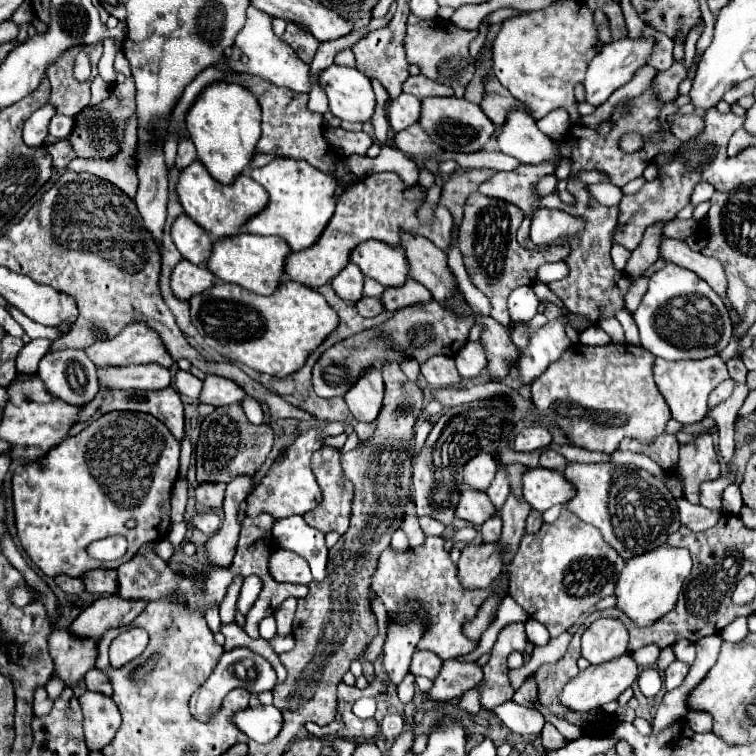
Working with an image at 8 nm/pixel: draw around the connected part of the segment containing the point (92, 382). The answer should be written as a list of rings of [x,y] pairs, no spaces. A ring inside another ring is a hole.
[[[59,350],[53,354],[45,354],[43,360],[39,362],[37,374],[43,380],[45,390],[69,406],[85,406],[95,398],[99,390],[95,364],[89,360],[89,356],[83,350]]]

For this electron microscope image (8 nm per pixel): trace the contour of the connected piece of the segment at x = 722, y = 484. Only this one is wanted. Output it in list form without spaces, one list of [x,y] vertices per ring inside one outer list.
[[[731,468],[727,474],[721,474],[717,480],[703,484],[703,488],[701,488],[701,506],[719,512],[721,510],[721,494],[733,482],[735,482],[735,470]]]

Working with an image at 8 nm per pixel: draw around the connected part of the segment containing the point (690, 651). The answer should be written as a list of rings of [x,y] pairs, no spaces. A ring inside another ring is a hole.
[[[679,640],[673,644],[673,650],[677,654],[679,660],[683,660],[685,664],[691,664],[695,660],[695,646],[693,642],[687,642],[687,640]]]

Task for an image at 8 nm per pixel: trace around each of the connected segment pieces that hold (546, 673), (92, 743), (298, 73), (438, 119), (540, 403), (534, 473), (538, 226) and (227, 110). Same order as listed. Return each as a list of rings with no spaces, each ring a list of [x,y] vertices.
[[[583,626],[575,632],[573,640],[571,640],[571,646],[567,648],[567,654],[555,662],[555,664],[543,664],[533,676],[537,680],[537,686],[539,686],[539,700],[545,708],[551,708],[553,714],[559,712],[559,702],[557,702],[557,696],[563,688],[563,684],[567,684],[567,680],[571,680],[571,676],[575,676],[579,672],[577,668],[577,660],[581,656],[581,634],[583,634]]]
[[[85,692],[79,698],[83,708],[83,728],[85,728],[85,744],[89,752],[103,750],[115,736],[121,726],[119,708],[113,700],[101,692]]]
[[[249,6],[247,8],[247,22],[243,26],[243,30],[237,34],[235,38],[235,44],[237,48],[243,50],[243,54],[249,56],[249,64],[243,66],[243,72],[251,72],[251,74],[257,74],[277,86],[287,86],[295,92],[303,92],[303,94],[309,94],[311,90],[311,74],[309,74],[309,66],[299,62],[299,56],[295,56],[295,52],[285,44],[281,42],[281,38],[277,38],[271,30],[271,16],[257,10],[255,6]]]
[[[455,96],[423,100],[419,124],[431,136],[431,140],[435,140],[443,150],[449,150],[449,152],[477,152],[485,146],[485,142],[495,132],[495,126],[477,104]]]
[[[627,342],[607,346],[573,344],[531,384],[531,400],[539,412],[551,416],[563,428],[571,444],[613,454],[623,438],[651,440],[665,432],[671,412],[653,382],[653,362],[651,352]]]
[[[531,468],[523,474],[523,498],[533,510],[545,512],[555,504],[567,504],[575,496],[575,486],[557,470]]]
[[[543,208],[533,214],[531,240],[537,246],[545,246],[559,238],[575,236],[575,232],[579,232],[579,228],[583,228],[583,220],[569,216],[567,212],[561,212],[561,210]]]
[[[209,84],[187,112],[185,124],[191,142],[197,148],[197,160],[221,184],[233,184],[233,180],[243,174],[261,138],[259,102],[251,96],[251,92],[237,88],[235,84]]]

